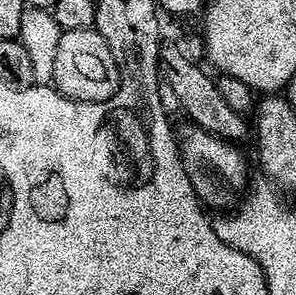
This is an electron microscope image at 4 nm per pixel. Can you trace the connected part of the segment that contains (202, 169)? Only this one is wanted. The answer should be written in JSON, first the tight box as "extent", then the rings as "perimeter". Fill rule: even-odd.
{"extent":[175,122,251,209],"perimeter":[[[185,122],[182,128],[178,127],[175,135],[177,137],[177,149],[181,155],[181,171],[183,175],[188,178],[190,189],[195,193],[198,201],[200,201],[206,209],[236,209],[238,205],[240,205],[251,184],[251,179],[249,180],[249,164],[245,161],[244,154],[237,149],[240,147],[238,147],[236,143],[224,140],[215,134],[211,134],[207,130],[203,130],[199,125],[192,122]]]}

